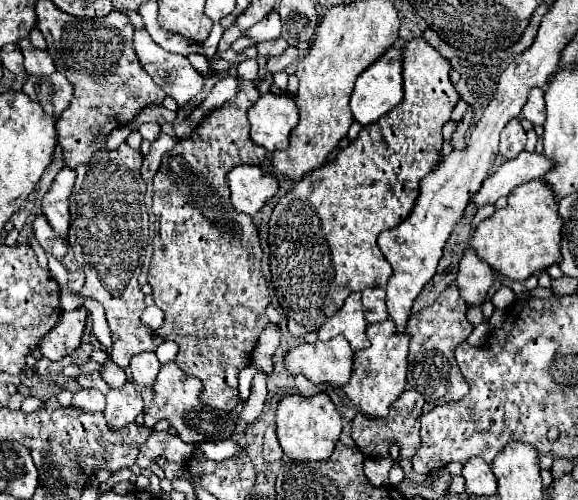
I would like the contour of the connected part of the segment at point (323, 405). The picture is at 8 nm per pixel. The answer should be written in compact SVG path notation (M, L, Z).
M325 392L311 398L303 398L299 394L283 396L277 406L275 424L279 444L291 460L327 460L341 434L341 418Z

